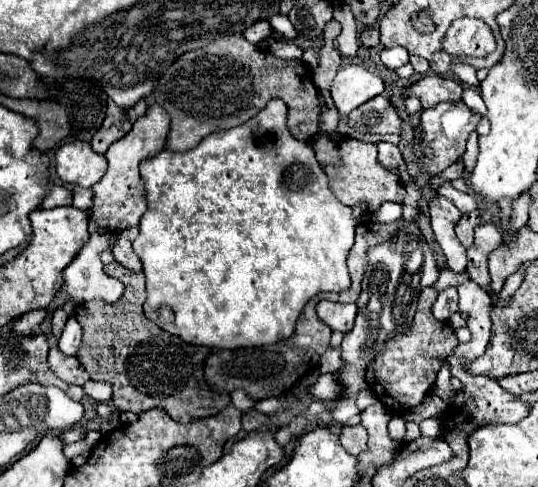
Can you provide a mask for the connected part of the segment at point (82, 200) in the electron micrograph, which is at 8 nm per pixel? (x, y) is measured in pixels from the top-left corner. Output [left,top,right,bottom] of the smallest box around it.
[66,184,94,210]

